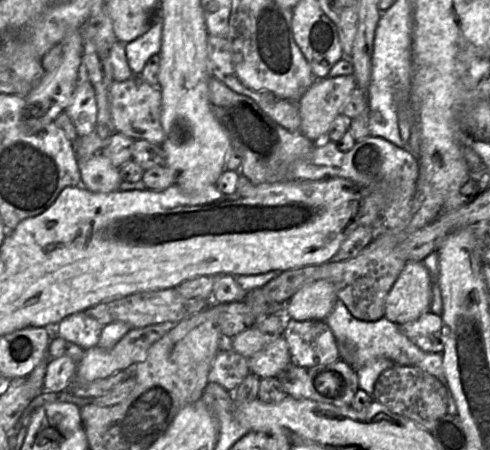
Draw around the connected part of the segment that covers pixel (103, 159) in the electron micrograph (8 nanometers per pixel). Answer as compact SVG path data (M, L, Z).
M102 153L90 159L78 159L81 186L91 192L117 191L122 183L119 168Z

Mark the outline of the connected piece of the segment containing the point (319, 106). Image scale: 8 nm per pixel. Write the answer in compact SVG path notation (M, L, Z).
M353 74L315 80L298 101L300 132L313 142L323 140L356 87Z

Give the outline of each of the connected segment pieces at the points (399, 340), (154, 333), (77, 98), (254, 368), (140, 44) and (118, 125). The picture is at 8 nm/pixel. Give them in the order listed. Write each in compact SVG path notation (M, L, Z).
M337 299L332 312L324 320L330 327L337 343L353 343L356 347L355 361L349 364L354 370L358 370L378 358L391 360L395 365L417 367L437 378L446 388L447 393L447 414L457 415L455 400L450 391L447 379L442 367L442 353L426 353L414 345L399 329L399 325L381 318L376 321L366 322L355 318L347 309L345 304Z
M161 323L130 329L111 350L97 346L84 350L82 359L76 364L75 377L93 382L132 369L145 359L149 348L167 334L172 325Z
M80 64L72 99L64 111L71 119L78 137L90 134L96 124L98 106L95 89L88 79L86 68Z
M280 337L264 349L247 358L251 373L260 377L277 377L292 362L290 350L285 337Z
M158 10L155 23L142 36L130 41L125 46L128 65L134 74L140 74L146 62L161 49L163 23Z
M139 75L123 82L113 82L109 90L109 103L116 132L135 140L146 139L158 145L162 144L164 131L161 125L162 95L159 87L151 86Z

